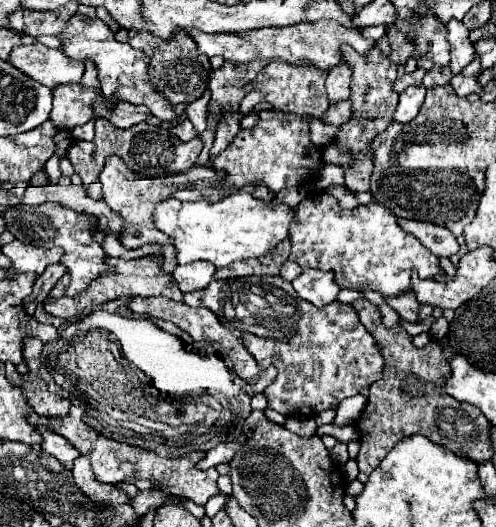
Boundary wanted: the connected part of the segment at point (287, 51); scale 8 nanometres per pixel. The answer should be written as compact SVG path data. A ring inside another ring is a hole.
M320 20L320 22L308 22L308 24L296 24L296 26L286 26L286 28L260 28L258 32L250 32L250 36L230 36L230 34L206 34L206 32L188 32L190 36L194 36L194 40L198 40L198 52L206 54L208 58L212 56L222 56L224 60L230 60L236 66L244 66L250 64L252 60L282 60L288 64L312 64L316 68L322 70L332 70L334 66L338 66L342 62L342 44L352 46L356 52L360 54L368 54L376 42L366 40L356 28L346 28L338 22L330 22L330 20Z

